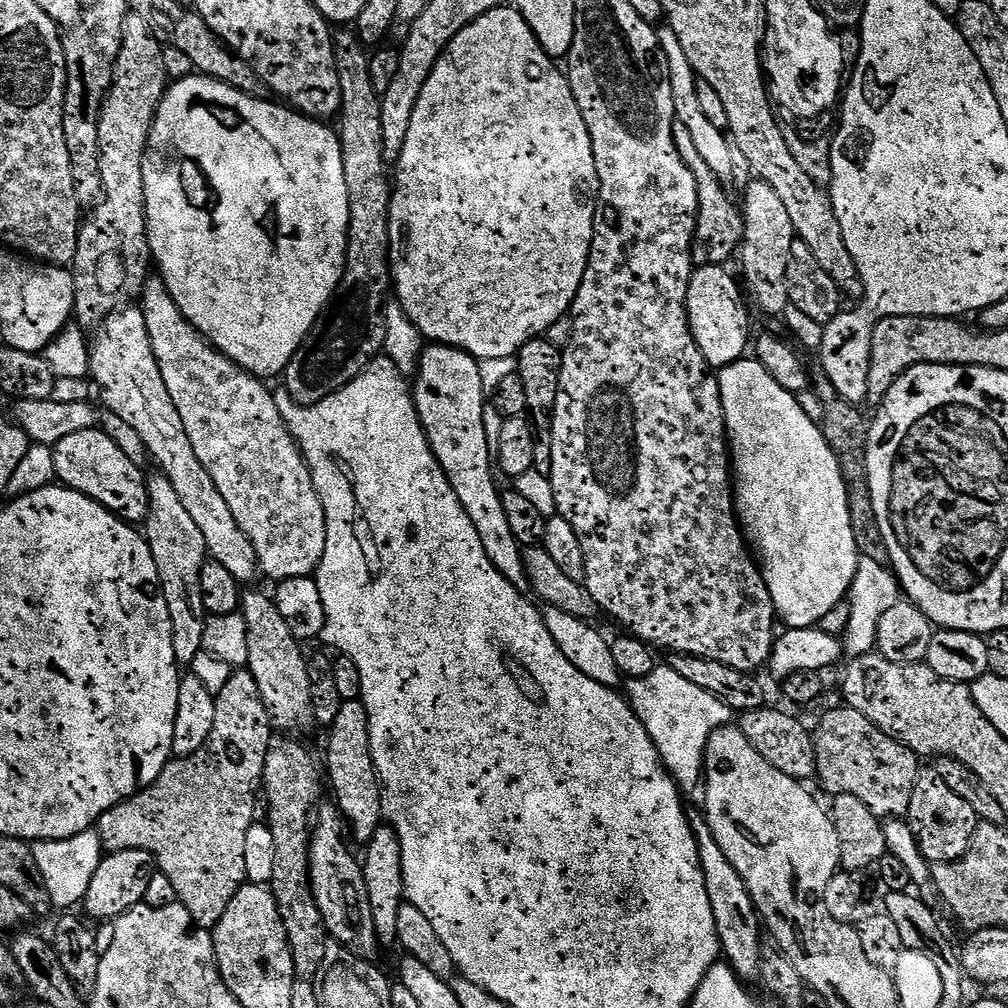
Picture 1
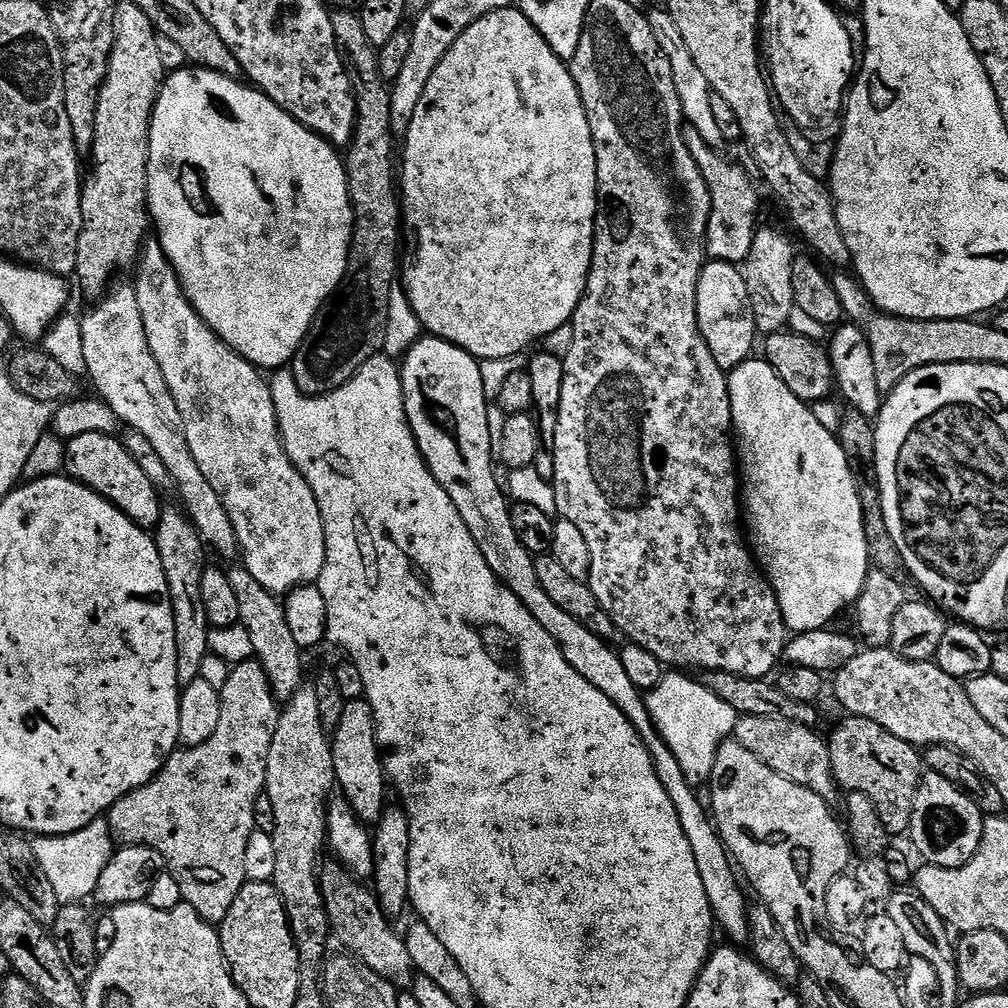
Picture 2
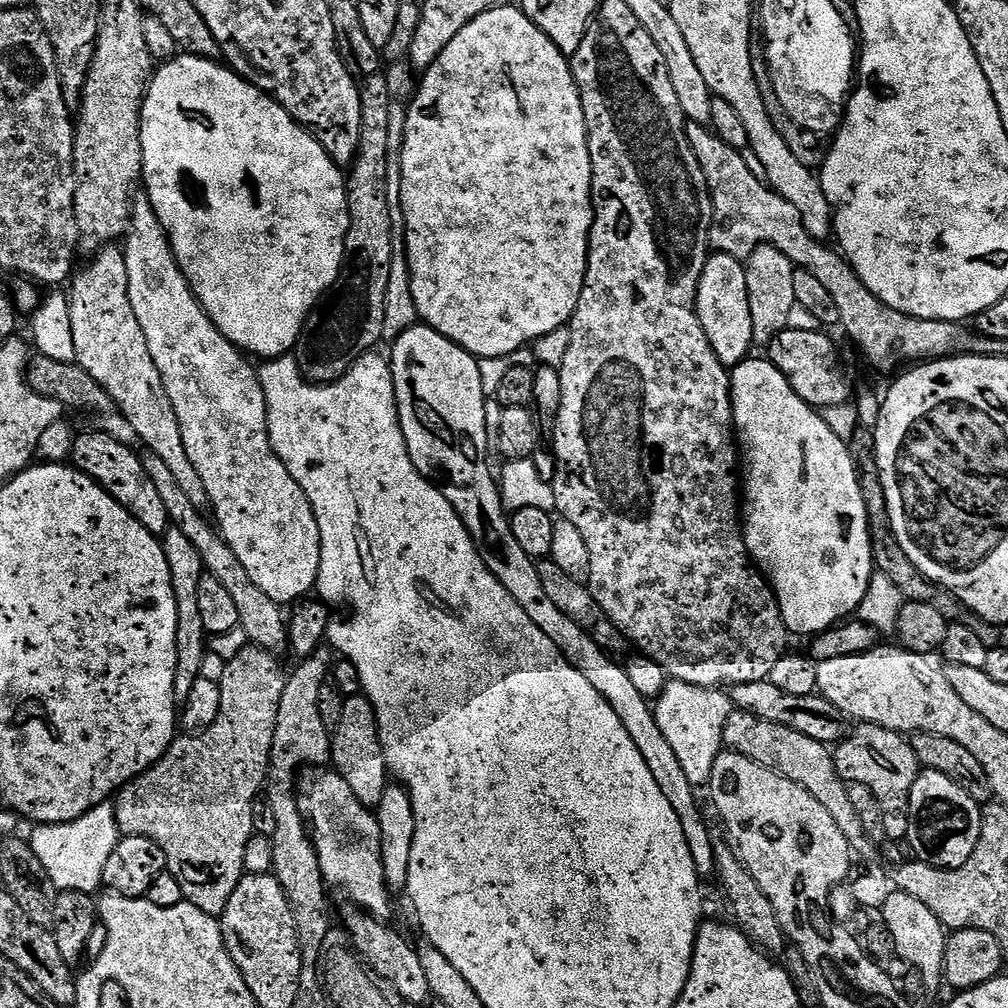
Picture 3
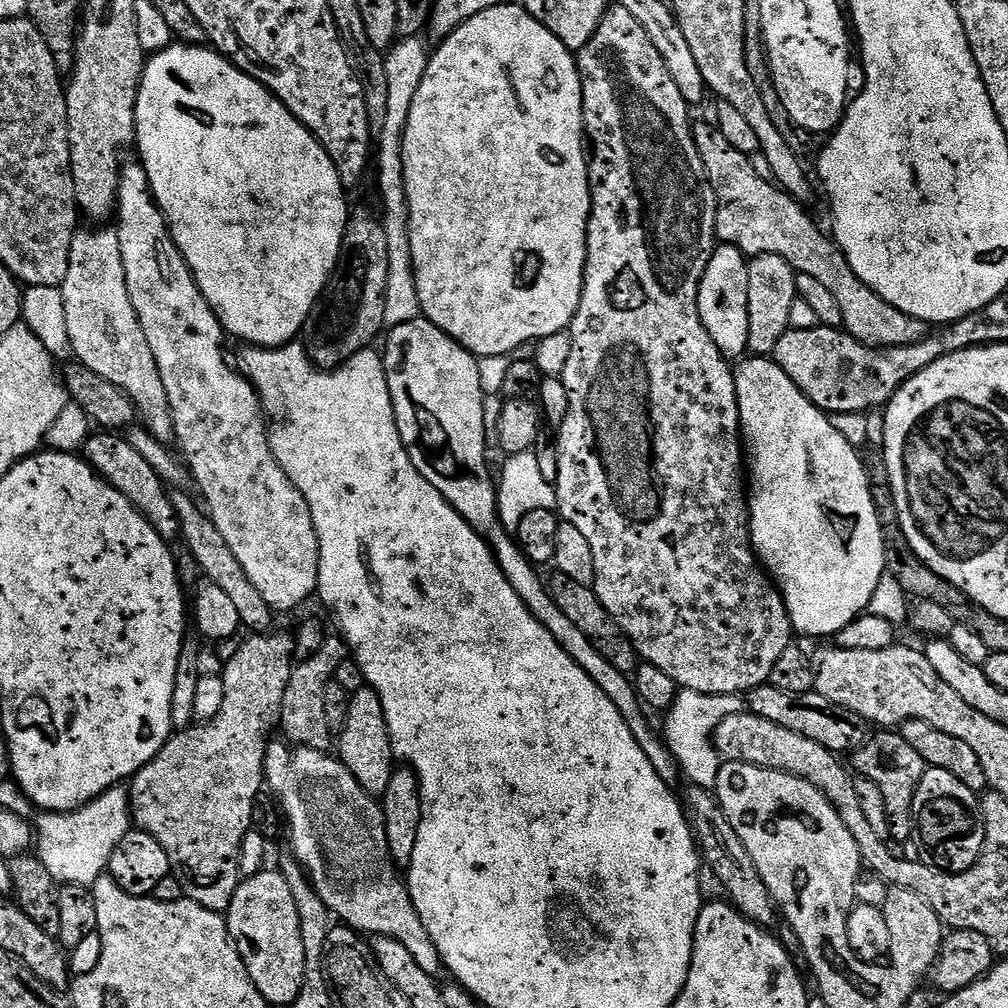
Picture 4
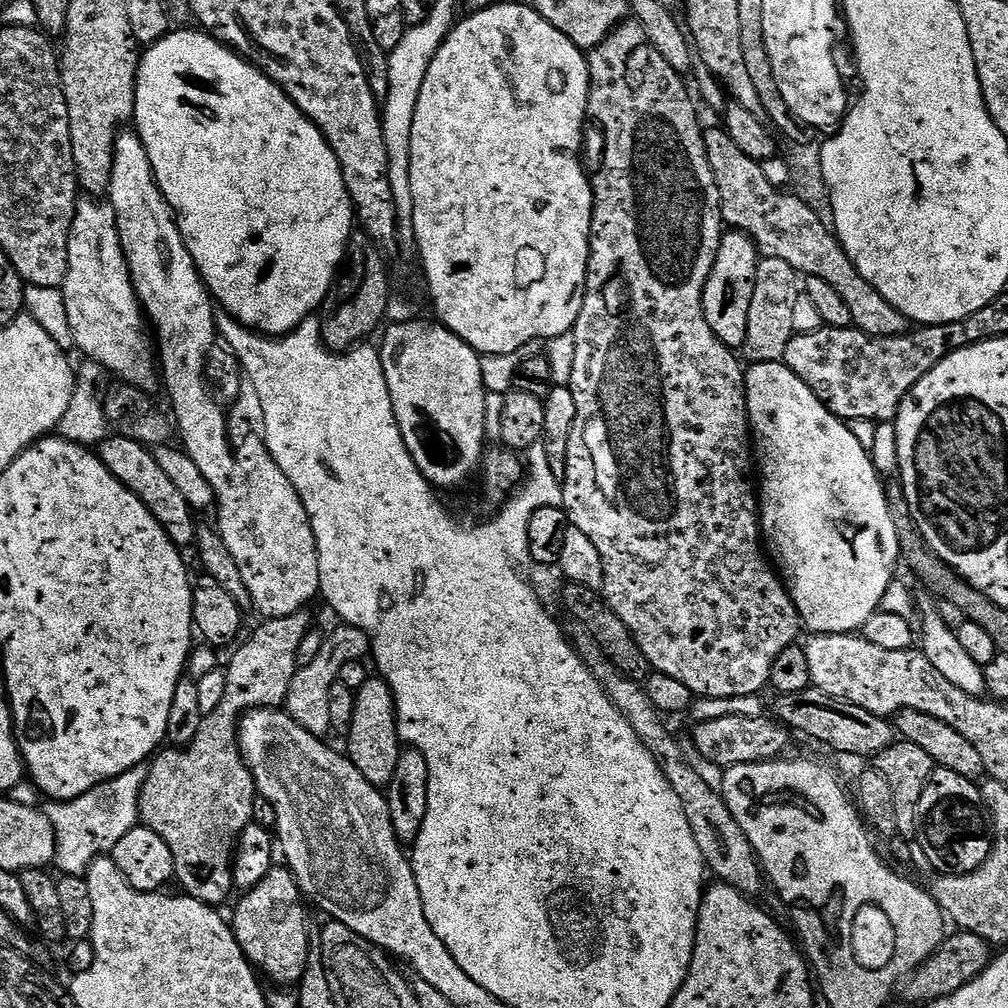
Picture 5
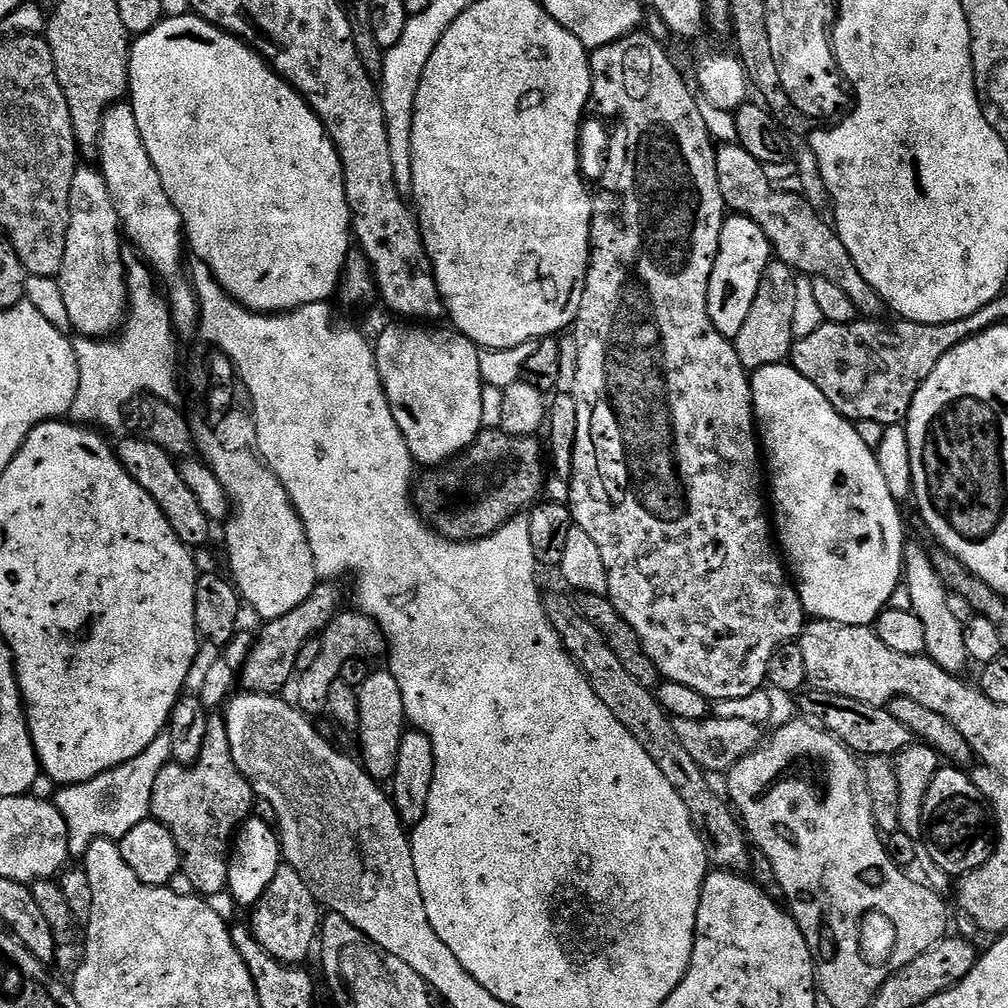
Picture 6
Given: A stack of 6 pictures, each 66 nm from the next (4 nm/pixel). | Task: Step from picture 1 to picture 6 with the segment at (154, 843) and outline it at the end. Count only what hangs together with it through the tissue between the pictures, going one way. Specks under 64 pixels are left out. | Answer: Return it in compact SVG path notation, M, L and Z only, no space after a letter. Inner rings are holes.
M332 582L317 583L316 589L290 614L282 614L282 618L269 620L263 625L261 630L261 640L258 639L251 645L251 652L244 662L244 667L238 672L238 677L245 684L247 691L252 694L276 694L280 687L293 679L295 659L298 652L304 646L304 641L312 637L319 637L328 624L341 611L340 592L337 585ZM292 676L292 677L291 677ZM220 718L209 719L208 736L204 740L204 748L195 764L185 766L169 762L158 774L158 782L154 782L152 795L152 816L160 824L165 824L174 834L174 842L180 851L183 879L192 883L191 891L204 898L213 898L228 886L228 857L230 845L241 824L253 815L252 800L254 793L243 774L238 770L234 758L230 754L230 742L224 729L224 721Z

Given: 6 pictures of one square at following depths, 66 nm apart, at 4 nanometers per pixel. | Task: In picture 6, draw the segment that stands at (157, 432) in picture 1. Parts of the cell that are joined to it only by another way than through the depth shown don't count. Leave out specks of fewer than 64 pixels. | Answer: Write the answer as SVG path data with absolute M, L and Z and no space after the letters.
M77 167L74 174L74 186L70 186L70 222L68 223L68 233L66 234L66 258L64 259L64 265L60 271L58 281L72 328L75 331L80 331L79 335L84 338L108 338L123 325L124 317L128 310L128 281L124 270L122 247L120 248L120 240L122 244L122 225L118 218L118 210L114 210L114 198L110 198L110 190L106 186L103 175L95 167L92 168Z

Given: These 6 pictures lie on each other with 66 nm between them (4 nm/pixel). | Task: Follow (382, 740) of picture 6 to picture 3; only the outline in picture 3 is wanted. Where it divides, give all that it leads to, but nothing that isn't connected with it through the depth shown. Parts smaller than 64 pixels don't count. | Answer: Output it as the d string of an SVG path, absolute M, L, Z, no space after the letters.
M361 694L349 696L342 706L342 719L338 721L332 738L332 763L331 767L342 778L346 778L350 790L362 802L373 810L382 802L382 794L390 783L390 773L386 766L386 758L380 741L380 731L376 725L376 711L368 701L368 697Z

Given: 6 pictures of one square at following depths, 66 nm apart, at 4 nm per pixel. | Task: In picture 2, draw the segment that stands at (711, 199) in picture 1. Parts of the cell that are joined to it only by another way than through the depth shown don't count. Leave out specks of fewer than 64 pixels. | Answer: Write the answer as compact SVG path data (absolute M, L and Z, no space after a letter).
M690 127L684 128L684 141L686 150L694 158L698 170L708 187L708 193L712 195L712 215L708 217L708 233L704 236L704 247L707 255L714 260L725 260L727 264L743 265L752 245L752 239L756 237L756 229L760 216L760 196L748 177L748 172L740 164L727 160L723 151L711 148L698 130Z

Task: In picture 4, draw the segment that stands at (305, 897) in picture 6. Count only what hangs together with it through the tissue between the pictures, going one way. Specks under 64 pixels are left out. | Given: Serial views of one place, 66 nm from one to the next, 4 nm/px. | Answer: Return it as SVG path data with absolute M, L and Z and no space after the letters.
M268 871L241 879L226 913L228 933L258 994L270 1006L290 1006L302 990L308 969L306 946L302 946L302 926L298 922L294 894L290 894L290 882L286 882L283 871Z

